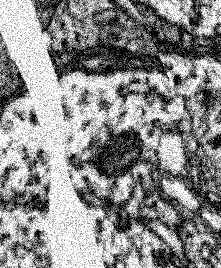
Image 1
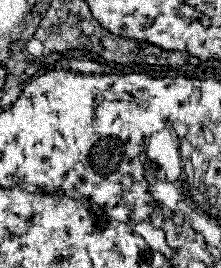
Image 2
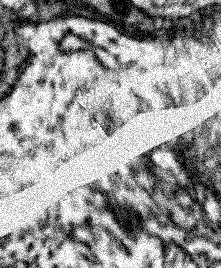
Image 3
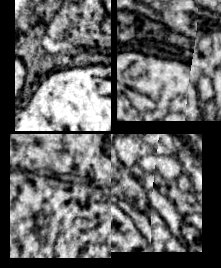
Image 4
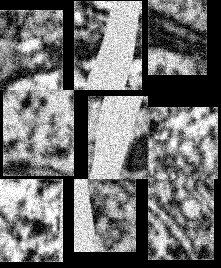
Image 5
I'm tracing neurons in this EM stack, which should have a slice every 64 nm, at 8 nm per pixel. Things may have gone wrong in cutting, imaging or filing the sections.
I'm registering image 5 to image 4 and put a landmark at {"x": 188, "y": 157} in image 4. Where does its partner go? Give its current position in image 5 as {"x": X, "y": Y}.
{"x": 205, "y": 198}

